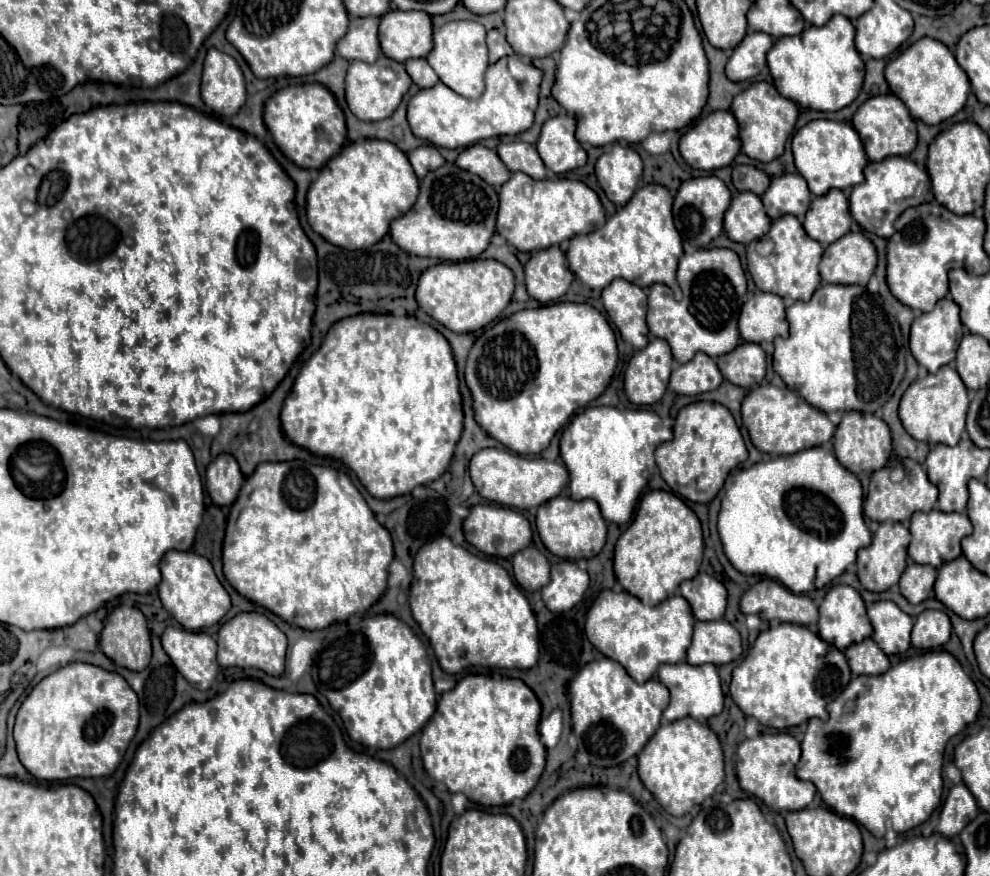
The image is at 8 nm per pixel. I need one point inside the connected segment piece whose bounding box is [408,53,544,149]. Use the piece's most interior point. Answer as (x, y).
(507, 107)

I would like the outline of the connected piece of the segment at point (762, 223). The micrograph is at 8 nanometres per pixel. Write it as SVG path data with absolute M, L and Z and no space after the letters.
M752 191L738 193L724 215L724 231L738 243L762 239L770 231L770 223L760 197L752 195Z

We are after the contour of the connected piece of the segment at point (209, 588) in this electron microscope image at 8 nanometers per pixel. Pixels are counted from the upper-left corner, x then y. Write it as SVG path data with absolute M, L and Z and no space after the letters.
M168 551L160 561L162 581L158 585L158 595L164 609L186 629L198 631L202 627L216 625L230 611L230 595L218 581L212 563L192 551Z

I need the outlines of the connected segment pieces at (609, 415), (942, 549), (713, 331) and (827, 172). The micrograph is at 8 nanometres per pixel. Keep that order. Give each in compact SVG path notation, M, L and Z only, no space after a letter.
M588 407L582 413L578 413L570 425L564 429L560 439L560 455L564 459L564 465L570 471L570 497L580 499L594 499L598 501L602 515L606 521L614 523L626 523L630 521L636 503L642 495L642 491L648 487L648 481L656 469L654 461L654 449L672 439L672 429L662 425L662 419L648 409L616 409L616 407Z
M932 509L928 513L918 511L910 519L910 533L912 533L912 541L908 545L908 555L916 563L940 567L962 555L960 541L972 533L972 523L970 523L968 515L964 515L964 513L944 513L938 509Z
M696 249L694 253L688 253L680 259L678 285L682 291L680 299L676 299L672 289L662 283L650 285L648 319L646 319L650 333L670 343L672 355L678 363L688 363L688 359L692 359L692 355L696 355L698 351L710 357L718 357L732 351L738 345L738 337L740 337L738 327L736 327L738 317L740 317L740 307L746 303L746 277L744 277L738 255L732 249Z
M816 119L806 123L796 131L792 139L792 153L798 173L806 179L810 191L814 195L824 195L830 189L846 189L864 181L864 167L868 157L864 155L864 145L860 143L860 135L856 135L854 127L844 121Z

